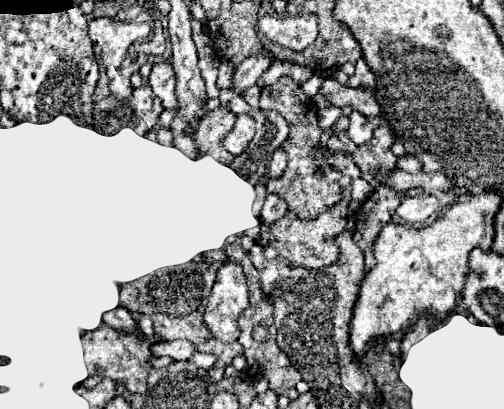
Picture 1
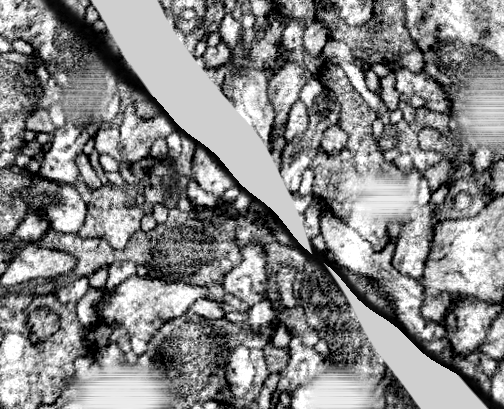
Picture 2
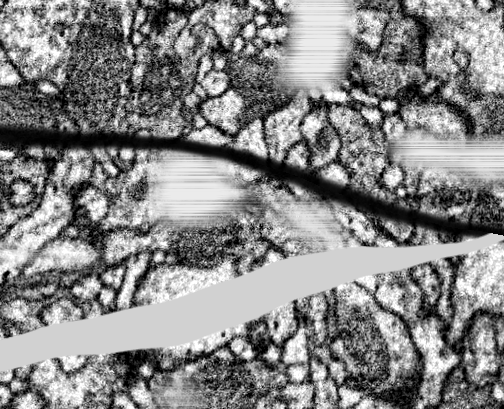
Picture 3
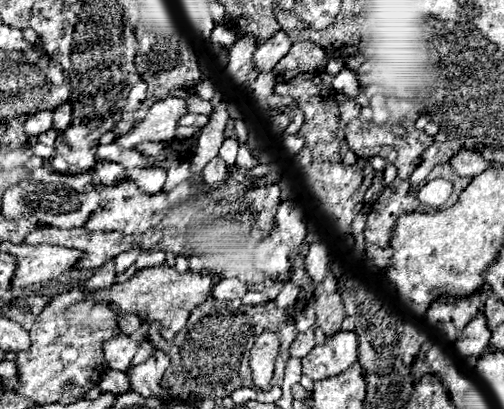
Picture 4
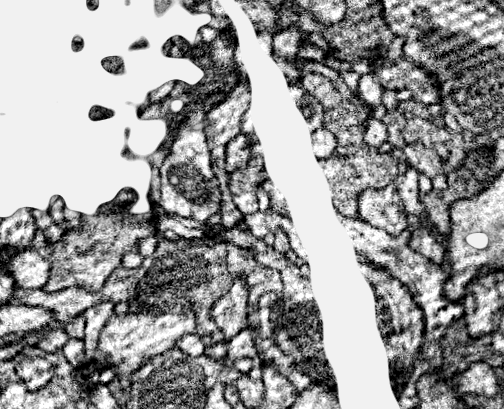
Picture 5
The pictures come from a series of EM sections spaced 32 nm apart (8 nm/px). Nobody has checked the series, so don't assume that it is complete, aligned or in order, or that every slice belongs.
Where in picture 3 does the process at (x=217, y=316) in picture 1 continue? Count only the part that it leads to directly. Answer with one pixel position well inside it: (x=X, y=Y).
(x=280, y=314)

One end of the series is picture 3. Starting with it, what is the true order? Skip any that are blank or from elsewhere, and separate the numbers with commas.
3, 5, 2, 4, 1

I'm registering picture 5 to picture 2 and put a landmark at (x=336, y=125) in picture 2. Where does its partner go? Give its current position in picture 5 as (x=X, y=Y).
(x=321, y=128)

